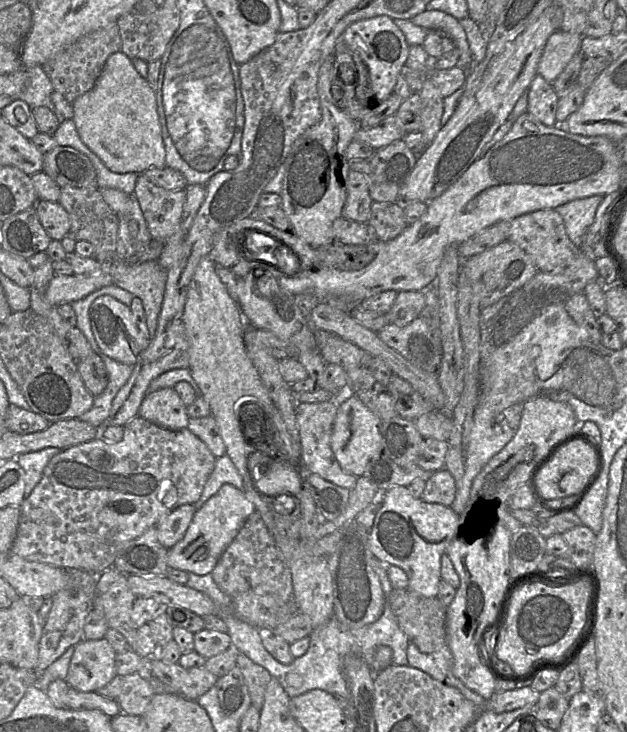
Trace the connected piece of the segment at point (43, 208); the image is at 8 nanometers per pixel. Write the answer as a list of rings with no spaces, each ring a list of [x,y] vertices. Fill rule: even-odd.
[[[39,200],[35,204],[38,218],[51,239],[61,241],[70,233],[70,218],[59,202]]]

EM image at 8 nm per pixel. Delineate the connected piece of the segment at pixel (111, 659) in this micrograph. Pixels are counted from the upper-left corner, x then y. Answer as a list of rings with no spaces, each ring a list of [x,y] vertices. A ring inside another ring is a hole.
[[[83,639],[74,646],[66,682],[83,692],[97,692],[116,676],[116,651],[103,639]]]

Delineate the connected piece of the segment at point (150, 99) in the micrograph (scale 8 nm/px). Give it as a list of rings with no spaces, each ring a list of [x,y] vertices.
[[[122,51],[107,58],[93,88],[76,98],[72,106],[72,120],[81,140],[112,172],[140,175],[149,169],[166,167],[155,90]]]

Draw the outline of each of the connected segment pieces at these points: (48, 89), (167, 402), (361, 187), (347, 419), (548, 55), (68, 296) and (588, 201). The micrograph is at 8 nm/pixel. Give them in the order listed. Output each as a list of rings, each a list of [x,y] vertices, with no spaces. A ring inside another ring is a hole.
[[[34,66],[25,69],[29,75],[24,90],[19,99],[25,101],[31,109],[44,106],[55,113],[60,124],[65,120],[55,108],[51,100],[51,94],[55,91],[49,77],[45,74],[42,66]]]
[[[174,388],[148,392],[140,406],[139,415],[170,430],[186,429],[189,422],[186,406]]]
[[[350,169],[346,192],[342,217],[360,223],[368,223],[371,215],[371,205],[374,201],[370,196],[367,176],[360,171]]]
[[[347,394],[338,402],[330,445],[341,468],[356,477],[363,476],[367,464],[382,453],[381,419],[354,394]]]
[[[558,30],[548,38],[537,72],[553,85],[573,56],[580,51],[584,35]]]
[[[108,271],[92,275],[54,275],[45,293],[46,301],[53,305],[72,303],[90,293],[113,284]]]
[[[594,195],[576,199],[555,208],[561,215],[569,239],[580,246],[582,236],[593,223],[596,210],[604,196]]]

